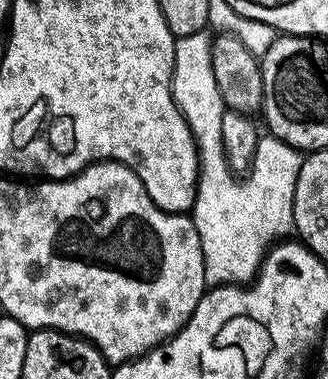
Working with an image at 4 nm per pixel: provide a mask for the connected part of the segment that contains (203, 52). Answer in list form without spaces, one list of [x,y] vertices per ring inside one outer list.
[[[207,31],[177,39],[172,101],[190,126],[196,143],[196,157],[200,160],[200,175],[196,177],[196,197],[190,215],[202,242],[205,281],[212,286],[243,286],[256,279],[264,254],[274,241],[280,242],[293,235],[294,182],[298,182],[298,170],[304,156],[300,149],[289,144],[262,142],[256,147],[247,175],[241,178],[233,172],[222,146],[222,114],[226,109],[222,94],[218,94],[218,82],[214,82],[209,47]]]

